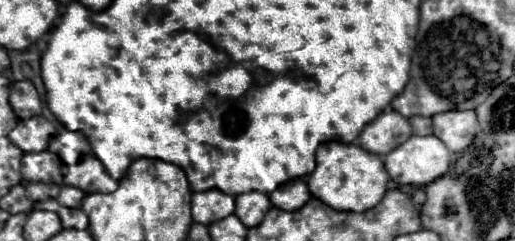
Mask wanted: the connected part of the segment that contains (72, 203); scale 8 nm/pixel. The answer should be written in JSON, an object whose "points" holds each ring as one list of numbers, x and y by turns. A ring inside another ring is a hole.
{"points":[[63,185,57,201,59,201,63,207,81,207,83,197,85,197,85,193,83,193,81,189,71,187,71,185]]}

